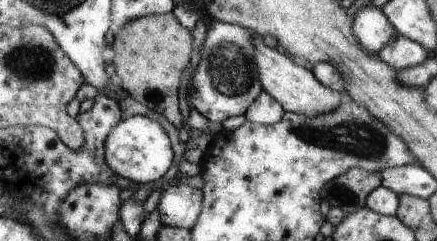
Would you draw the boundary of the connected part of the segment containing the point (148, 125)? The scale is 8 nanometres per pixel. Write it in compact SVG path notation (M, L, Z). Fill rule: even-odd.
M137 114L123 119L106 140L105 158L111 171L139 185L161 179L169 171L173 157L175 153L167 133L161 129L158 121L148 116Z

